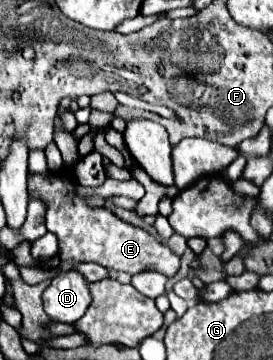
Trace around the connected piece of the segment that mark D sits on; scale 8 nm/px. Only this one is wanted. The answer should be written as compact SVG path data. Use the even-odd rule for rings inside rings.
M64 272L52 278L52 284L44 292L44 310L54 322L74 324L90 306L88 280L80 272Z

